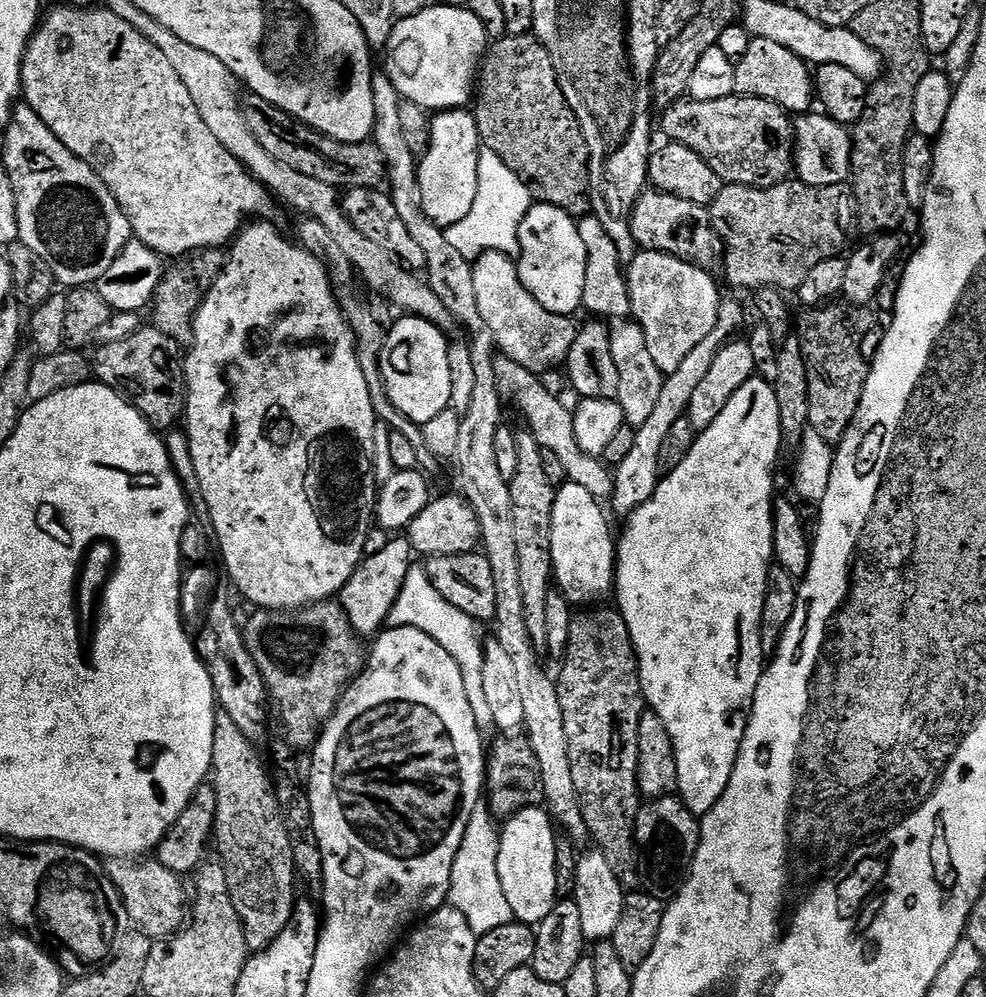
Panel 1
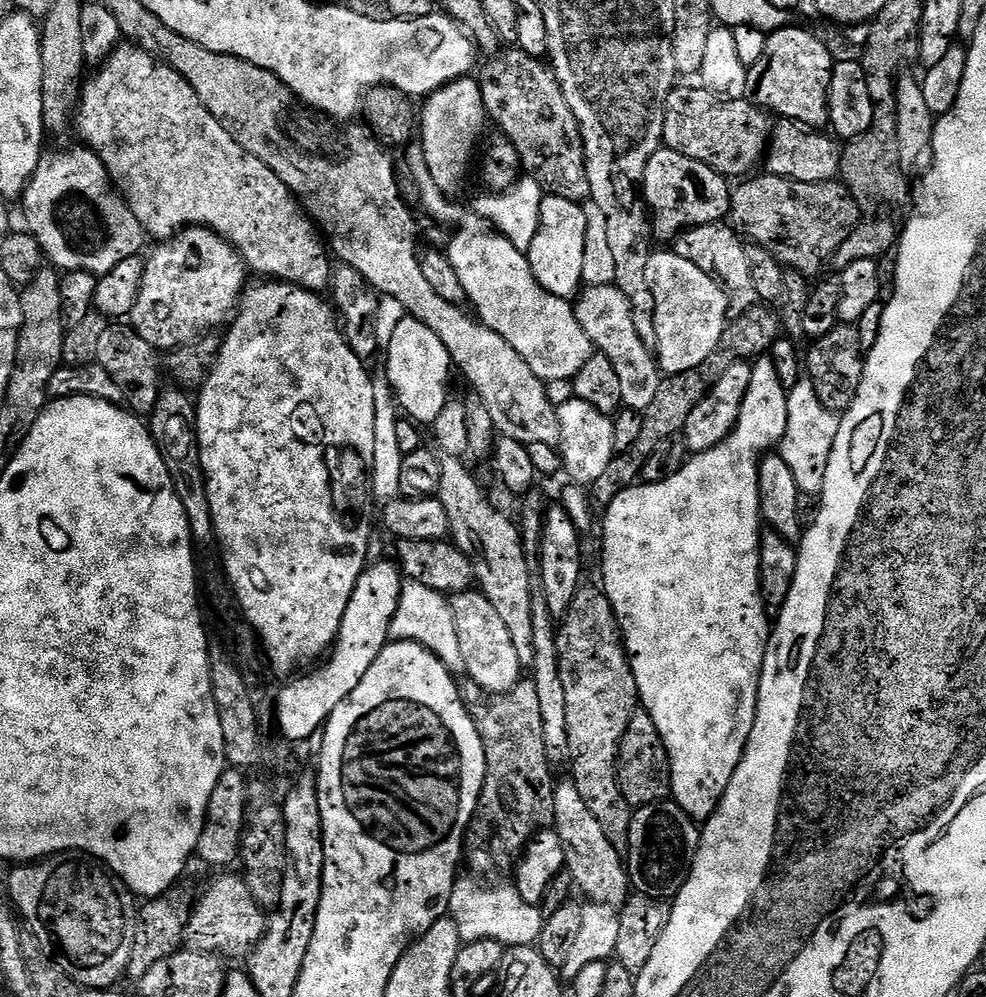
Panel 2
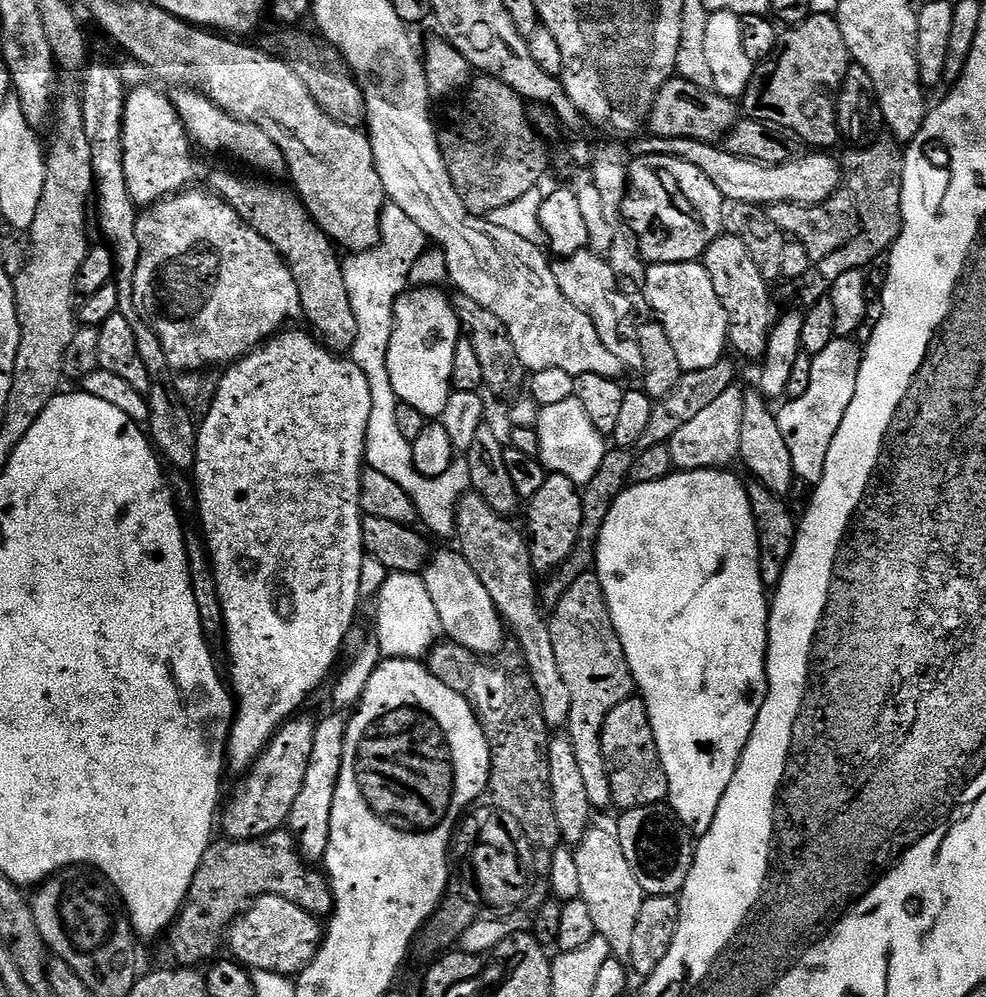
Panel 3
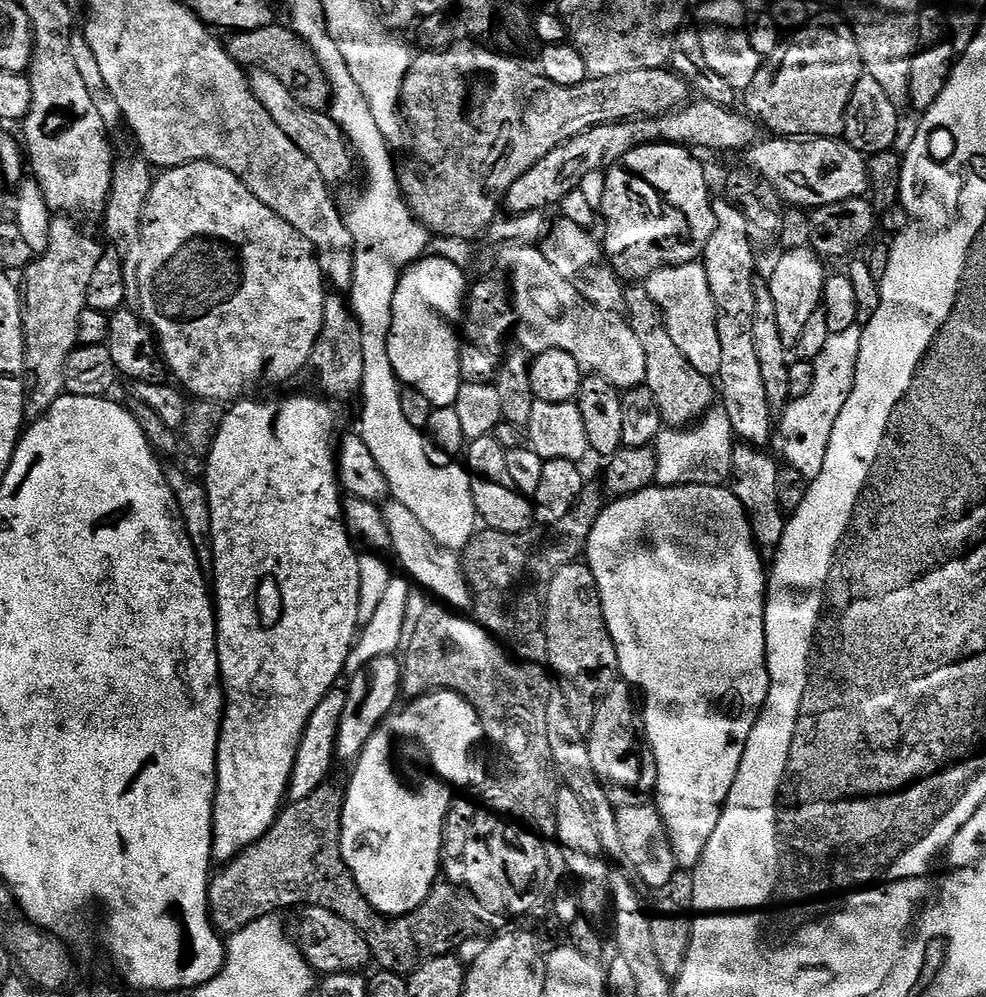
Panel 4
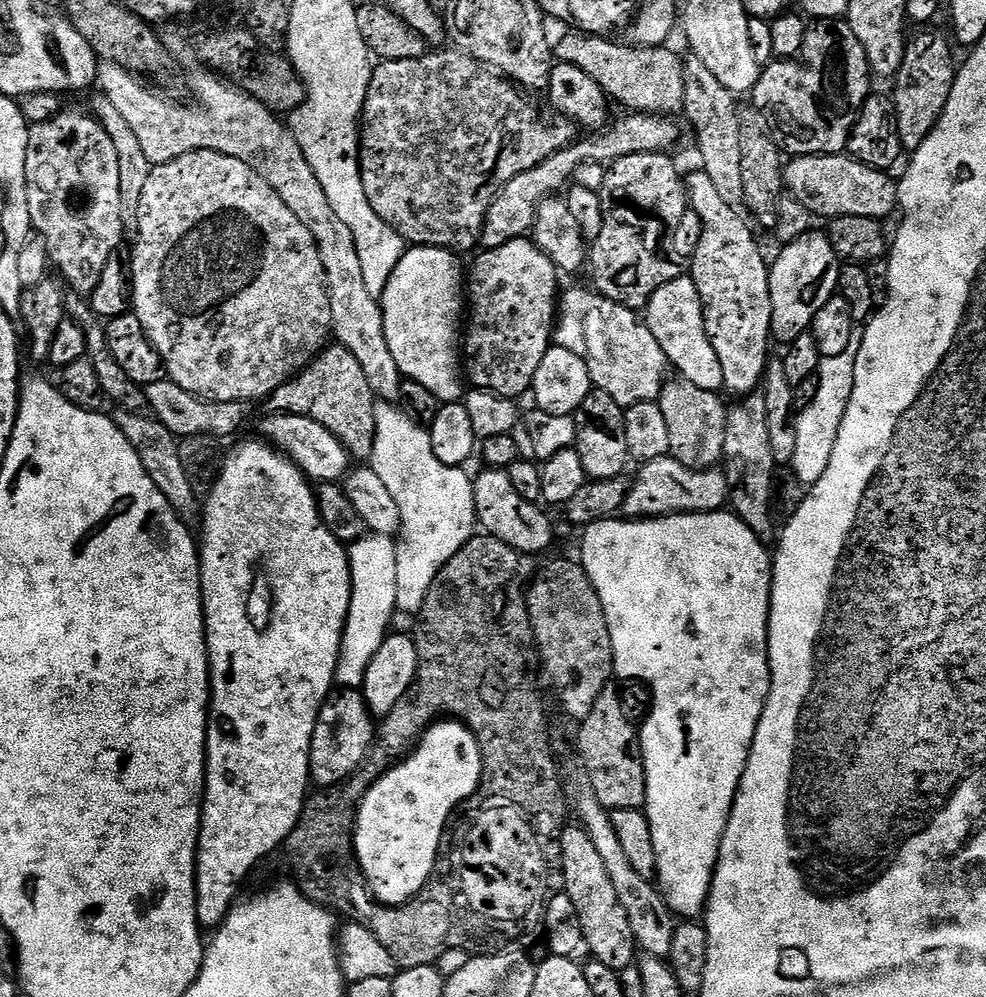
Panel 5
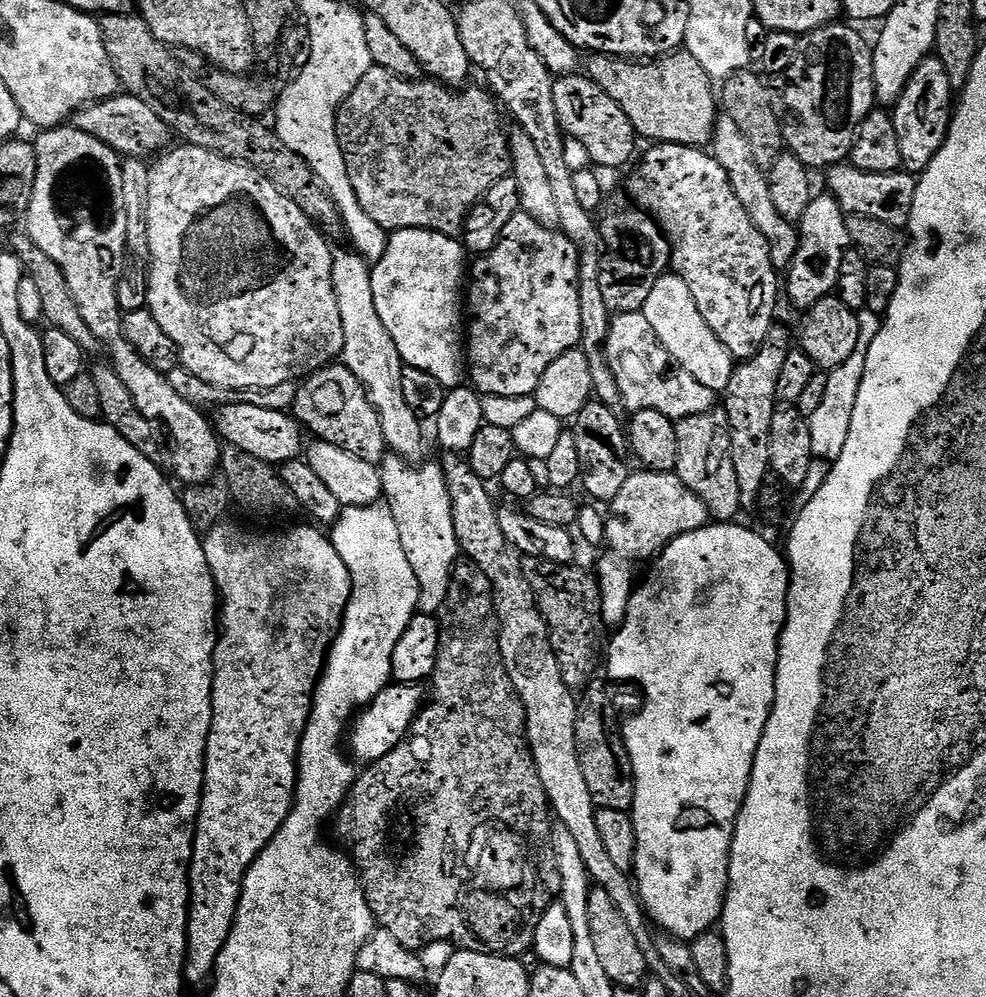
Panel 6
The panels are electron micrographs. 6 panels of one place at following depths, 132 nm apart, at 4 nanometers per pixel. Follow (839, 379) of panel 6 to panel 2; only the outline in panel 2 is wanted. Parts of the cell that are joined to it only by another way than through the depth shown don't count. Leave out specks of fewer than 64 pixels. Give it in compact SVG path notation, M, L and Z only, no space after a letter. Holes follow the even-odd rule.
M800 378L788 393L786 434L778 445L778 455L786 462L786 466L790 466L800 491L815 496L824 491L826 466L830 462L830 450L834 450L834 438L838 438L839 425L840 416L822 406L811 380Z

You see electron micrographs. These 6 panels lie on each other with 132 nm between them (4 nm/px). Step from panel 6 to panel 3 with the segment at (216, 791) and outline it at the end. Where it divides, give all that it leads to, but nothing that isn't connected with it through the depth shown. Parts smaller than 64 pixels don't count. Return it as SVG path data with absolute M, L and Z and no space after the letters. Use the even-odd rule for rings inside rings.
M281 331L272 337L271 340L265 340L259 348L253 348L247 356L237 360L221 375L220 385L217 388L216 397L213 398L213 404L210 406L209 412L199 421L198 431L196 434L196 467L194 469L194 487L196 489L196 503L198 505L199 523L204 523L203 539L206 541L207 555L210 557L210 569L212 575L215 576L217 594L220 598L221 612L224 615L224 633L226 641L228 640L228 660L232 663L232 680L230 679L230 688L234 693L234 719L232 728L228 731L228 750L226 753L226 764L229 769L232 768L237 774L243 774L252 766L252 761L260 757L260 753L272 740L280 727L287 720L291 720L293 716L301 711L300 708L308 700L308 695L327 678L332 672L332 667L336 664L336 659L340 656L340 647L345 647L346 637L349 632L353 631L356 620L356 607L362 603L360 595L360 579L362 578L362 562L366 558L364 543L362 542L362 513L360 511L360 474L366 467L366 457L364 455L364 447L366 446L366 434L370 426L370 382L366 382L366 374L362 374L362 370L351 358L345 358L343 355L337 354L325 348L319 339L311 331L305 332L288 332Z

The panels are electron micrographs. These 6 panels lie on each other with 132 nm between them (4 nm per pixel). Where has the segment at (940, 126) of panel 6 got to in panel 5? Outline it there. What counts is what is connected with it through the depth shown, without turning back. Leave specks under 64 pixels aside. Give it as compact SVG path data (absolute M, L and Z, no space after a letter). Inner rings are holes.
M932 26L925 27L916 37L907 41L902 58L902 66L896 71L894 83L896 92L896 121L900 135L900 147L909 153L916 152L922 142L934 130L940 116L946 110L950 90L956 81L958 60L952 57L954 44L947 35L935 32Z

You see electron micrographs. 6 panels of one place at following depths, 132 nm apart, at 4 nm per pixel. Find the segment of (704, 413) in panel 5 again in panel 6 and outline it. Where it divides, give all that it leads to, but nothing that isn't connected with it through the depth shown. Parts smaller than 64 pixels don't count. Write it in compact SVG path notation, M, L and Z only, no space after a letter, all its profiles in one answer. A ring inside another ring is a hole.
M717 406L706 414L691 416L685 420L676 421L678 434L678 462L676 463L676 477L702 502L706 502L709 517L716 522L732 522L741 515L740 495L738 494L738 474L734 470L732 457L732 435L730 422L723 407Z

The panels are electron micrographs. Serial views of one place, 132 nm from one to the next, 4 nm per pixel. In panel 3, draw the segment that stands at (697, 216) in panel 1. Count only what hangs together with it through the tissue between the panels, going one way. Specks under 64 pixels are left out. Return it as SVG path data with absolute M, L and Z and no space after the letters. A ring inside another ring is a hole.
M721 234L704 252L702 263L714 282L714 294L718 294L722 306L728 312L728 344L731 351L733 348L737 357L763 361L768 335L772 333L774 323L772 292L768 289L771 288L770 282L762 278L762 270L754 266L754 258L750 258L746 242L737 236Z

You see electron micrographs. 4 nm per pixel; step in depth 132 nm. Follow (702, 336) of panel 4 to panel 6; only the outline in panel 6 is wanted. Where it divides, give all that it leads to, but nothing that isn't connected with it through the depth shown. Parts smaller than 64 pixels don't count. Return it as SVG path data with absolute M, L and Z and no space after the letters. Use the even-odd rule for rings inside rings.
M665 274L658 278L642 311L646 322L654 326L654 334L658 334L662 346L666 346L676 363L694 374L694 378L698 378L702 386L714 390L717 394L726 390L734 367L732 355L726 350L726 346L722 346L714 330L706 326L706 318L702 318L698 302L694 302L694 294L690 294L690 286L686 286L684 280L675 274Z

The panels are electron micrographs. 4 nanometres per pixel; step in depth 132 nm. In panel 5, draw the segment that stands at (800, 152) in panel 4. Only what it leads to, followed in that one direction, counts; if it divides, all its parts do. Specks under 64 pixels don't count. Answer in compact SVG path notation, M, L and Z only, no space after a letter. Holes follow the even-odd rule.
M847 154L839 156L793 156L784 165L784 186L791 199L802 202L813 217L861 216L883 221L900 203L900 189L887 171L871 168Z

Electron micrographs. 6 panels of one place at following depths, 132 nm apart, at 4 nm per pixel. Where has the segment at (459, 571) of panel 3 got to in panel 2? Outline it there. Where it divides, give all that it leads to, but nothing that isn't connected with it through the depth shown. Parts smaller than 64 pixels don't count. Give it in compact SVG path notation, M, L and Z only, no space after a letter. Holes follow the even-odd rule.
M479 590L457 592L451 597L450 603L467 677L489 694L511 692L520 682L523 668L501 616Z

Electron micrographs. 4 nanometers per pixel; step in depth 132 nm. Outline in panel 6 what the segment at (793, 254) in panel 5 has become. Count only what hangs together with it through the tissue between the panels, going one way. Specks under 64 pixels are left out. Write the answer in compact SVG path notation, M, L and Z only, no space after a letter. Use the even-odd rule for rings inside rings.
M831 194L823 195L813 195L810 206L806 206L806 214L798 221L800 245L795 258L786 269L786 296L789 296L800 310L812 308L822 297L836 292L842 258L852 248L848 216Z

